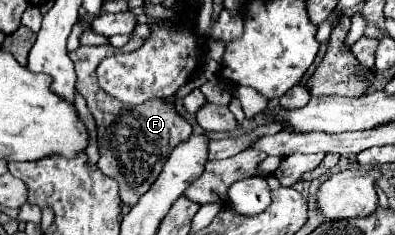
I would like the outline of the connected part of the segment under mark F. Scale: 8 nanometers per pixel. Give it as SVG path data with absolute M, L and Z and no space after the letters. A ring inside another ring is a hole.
M132 35L129 42L120 49L111 46L80 46L79 50L69 53L69 57L75 64L77 84L75 88L85 96L87 108L91 110L95 122L97 122L97 142L99 142L99 162L97 168L103 170L105 176L117 180L121 200L129 206L135 206L137 200L153 186L157 176L161 174L161 168L171 154L171 150L187 140L187 134L191 134L191 124L175 110L173 104L165 100L147 100L139 106L129 106L129 112L121 112L127 108L117 98L107 96L107 92L99 90L95 68L99 62L107 56L115 53L130 53L137 50L144 42L144 39ZM115 49L115 50L113 50Z

